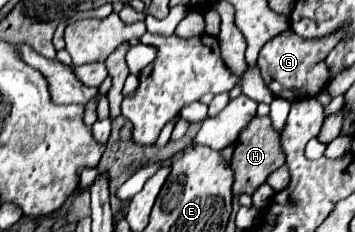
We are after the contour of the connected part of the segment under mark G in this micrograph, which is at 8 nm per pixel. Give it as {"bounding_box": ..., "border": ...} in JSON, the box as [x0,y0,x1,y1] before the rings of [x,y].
{"bounding_box":[257,29,327,101],"border":[[[291,29],[279,33],[271,41],[267,41],[259,53],[257,67],[265,85],[273,91],[275,97],[283,97],[289,101],[309,99],[325,87],[327,65],[325,62],[325,37],[319,39],[303,39],[297,37]]]}

